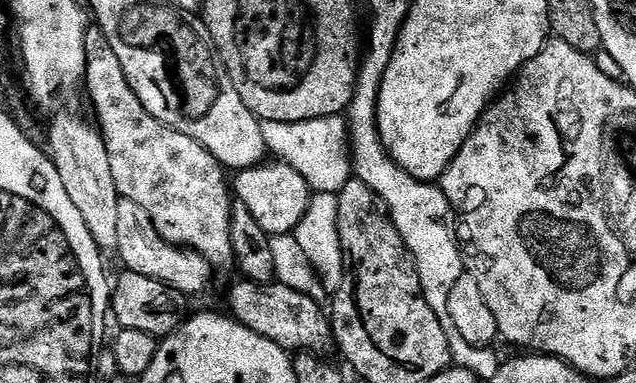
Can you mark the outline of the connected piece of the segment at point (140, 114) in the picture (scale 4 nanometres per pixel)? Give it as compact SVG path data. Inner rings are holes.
M95 24L89 25L86 32L86 72L82 86L88 89L88 98L96 113L95 125L110 156L110 173L120 197L134 200L134 204L146 212L162 240L202 255L213 271L231 271L236 260L234 248L230 248L230 216L234 200L230 195L229 179L228 182L224 179L224 167L206 152L206 148L202 148L202 144L190 140L190 136L182 136L182 132L174 132L174 128L154 120L154 116L142 108L118 64L118 56L114 56L114 48L110 48L110 40L106 40Z

